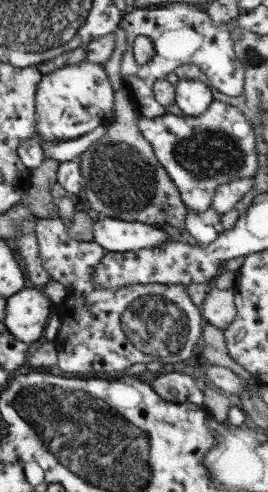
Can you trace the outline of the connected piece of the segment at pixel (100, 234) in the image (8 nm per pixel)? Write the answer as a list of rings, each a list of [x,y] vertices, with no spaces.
[[[98,216],[95,218],[95,242],[108,252],[123,253],[161,246],[173,238],[167,231],[152,224]]]

